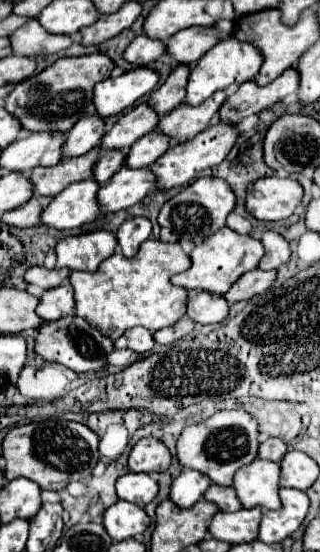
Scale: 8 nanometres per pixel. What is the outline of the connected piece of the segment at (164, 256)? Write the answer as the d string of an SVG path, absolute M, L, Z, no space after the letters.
M149 238L133 258L115 252L97 272L71 272L69 282L75 290L75 312L77 316L87 318L97 330L103 330L111 340L117 340L125 330L135 326L143 326L151 332L173 326L187 312L187 290L173 286L171 276L185 272L189 266L191 258L183 252L179 242L165 244Z

